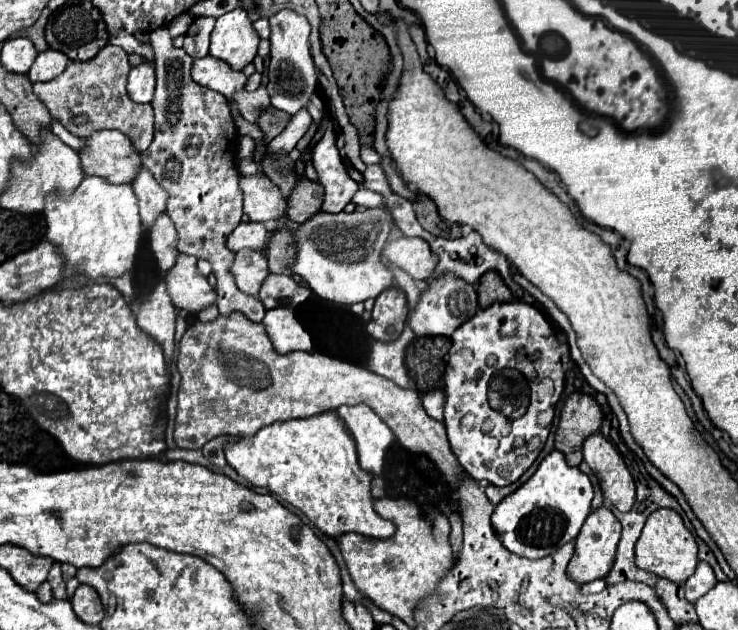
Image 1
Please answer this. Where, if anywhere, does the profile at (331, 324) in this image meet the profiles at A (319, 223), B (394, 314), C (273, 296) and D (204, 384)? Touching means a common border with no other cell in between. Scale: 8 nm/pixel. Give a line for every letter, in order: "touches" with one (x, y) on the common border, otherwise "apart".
A: touches (330, 301)
B: touches (367, 332)
C: touches (304, 302)
D: touches (338, 358)

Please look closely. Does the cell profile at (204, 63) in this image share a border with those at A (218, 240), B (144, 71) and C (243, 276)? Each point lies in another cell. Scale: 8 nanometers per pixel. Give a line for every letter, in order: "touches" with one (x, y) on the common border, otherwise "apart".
A: touches (205, 86)
B: apart
C: apart

